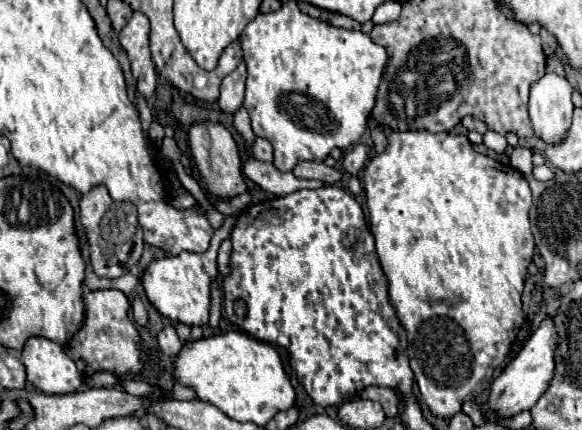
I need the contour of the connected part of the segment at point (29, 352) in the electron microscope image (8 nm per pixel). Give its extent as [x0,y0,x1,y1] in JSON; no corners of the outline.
[22,337,84,393]

